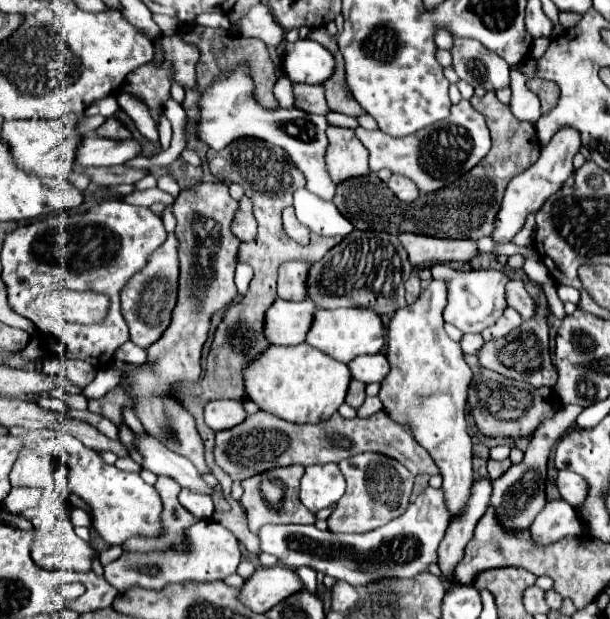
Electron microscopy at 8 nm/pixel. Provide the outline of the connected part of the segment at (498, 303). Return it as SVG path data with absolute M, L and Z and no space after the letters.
M445 264L434 265L431 268L432 277L447 281L447 307L443 311L445 323L455 325L463 333L481 333L483 329L491 327L505 311L505 285L511 281L509 275L495 269L475 269L475 271L461 271Z

